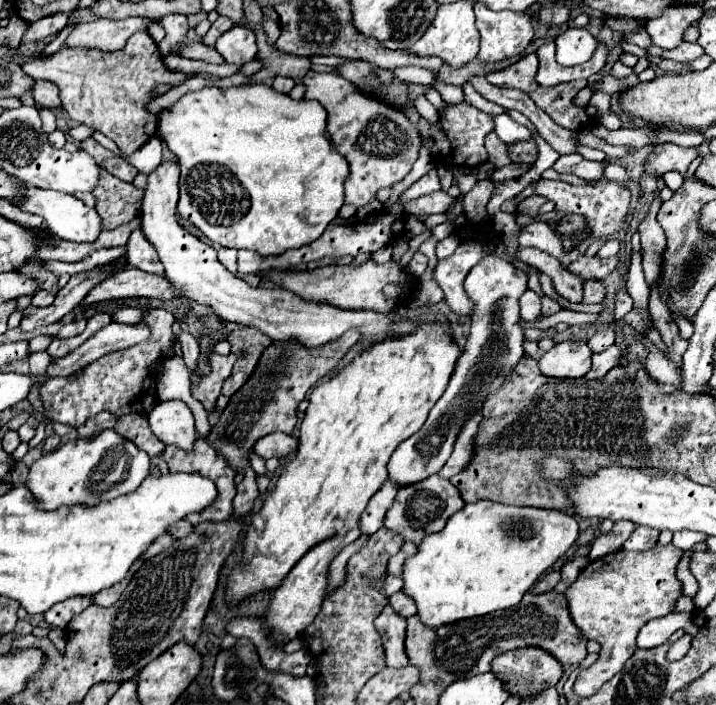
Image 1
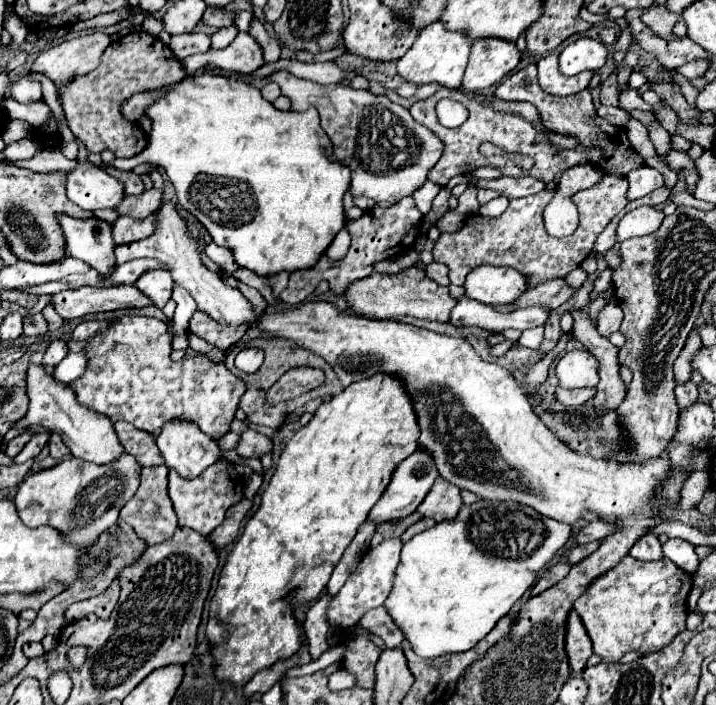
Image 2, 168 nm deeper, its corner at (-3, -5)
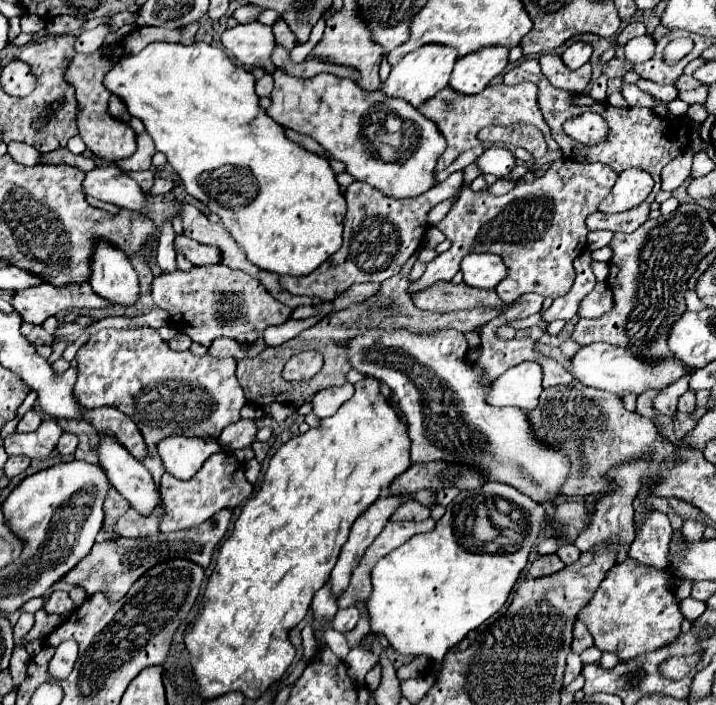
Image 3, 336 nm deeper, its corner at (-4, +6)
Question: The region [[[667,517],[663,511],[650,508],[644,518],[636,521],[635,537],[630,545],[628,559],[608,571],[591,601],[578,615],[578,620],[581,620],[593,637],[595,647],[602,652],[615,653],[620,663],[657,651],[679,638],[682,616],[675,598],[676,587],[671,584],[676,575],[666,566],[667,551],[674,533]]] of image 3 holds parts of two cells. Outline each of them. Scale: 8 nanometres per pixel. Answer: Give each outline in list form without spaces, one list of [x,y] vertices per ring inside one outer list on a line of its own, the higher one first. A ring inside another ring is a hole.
[[[650,508],[646,516],[636,521],[635,537],[628,558],[638,565],[666,568],[667,551],[671,546],[674,529],[663,511]]]
[[[630,558],[613,566],[578,615],[578,620],[593,637],[595,647],[602,652],[615,653],[618,662],[626,663],[676,642],[682,616],[675,598],[676,587],[671,584],[675,576],[668,567],[650,568]]]

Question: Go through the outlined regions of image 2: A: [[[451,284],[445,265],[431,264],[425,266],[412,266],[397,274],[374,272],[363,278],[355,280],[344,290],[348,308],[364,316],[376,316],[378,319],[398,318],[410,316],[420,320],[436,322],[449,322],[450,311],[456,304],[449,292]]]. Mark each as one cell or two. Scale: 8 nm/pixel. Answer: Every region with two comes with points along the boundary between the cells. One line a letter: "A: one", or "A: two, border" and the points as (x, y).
A: two, border (425, 270), (429, 277), (446, 287)

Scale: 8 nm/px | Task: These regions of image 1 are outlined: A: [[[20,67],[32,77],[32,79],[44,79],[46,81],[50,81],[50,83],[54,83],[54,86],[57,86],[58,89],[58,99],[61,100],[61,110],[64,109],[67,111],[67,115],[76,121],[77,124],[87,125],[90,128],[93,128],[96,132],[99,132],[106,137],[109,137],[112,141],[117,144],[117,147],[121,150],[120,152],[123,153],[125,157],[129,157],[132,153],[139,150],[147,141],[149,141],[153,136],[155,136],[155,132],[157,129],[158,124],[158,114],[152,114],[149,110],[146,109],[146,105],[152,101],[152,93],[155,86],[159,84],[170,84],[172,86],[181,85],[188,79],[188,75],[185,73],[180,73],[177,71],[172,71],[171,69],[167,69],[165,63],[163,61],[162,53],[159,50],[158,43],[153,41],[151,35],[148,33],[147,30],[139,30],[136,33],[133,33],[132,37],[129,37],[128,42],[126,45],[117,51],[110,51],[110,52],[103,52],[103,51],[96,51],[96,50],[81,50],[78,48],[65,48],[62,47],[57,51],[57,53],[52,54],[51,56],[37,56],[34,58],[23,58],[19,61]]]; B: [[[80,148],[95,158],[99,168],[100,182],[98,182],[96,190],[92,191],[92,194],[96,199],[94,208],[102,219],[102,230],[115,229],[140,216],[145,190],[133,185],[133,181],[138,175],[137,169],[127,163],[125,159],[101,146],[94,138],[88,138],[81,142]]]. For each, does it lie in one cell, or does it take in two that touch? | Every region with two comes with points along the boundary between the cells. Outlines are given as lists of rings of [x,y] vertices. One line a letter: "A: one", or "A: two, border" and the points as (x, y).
A: one
B: two, border (99, 169), (102, 167), (123, 181), (132, 182)

